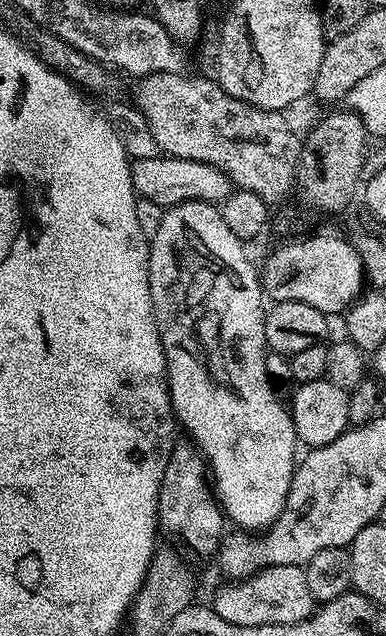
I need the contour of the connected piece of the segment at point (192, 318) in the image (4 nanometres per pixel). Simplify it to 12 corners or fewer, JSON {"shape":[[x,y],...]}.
{"shape":[[134,159],[153,316],[224,518],[267,529],[299,440],[231,182]]}

